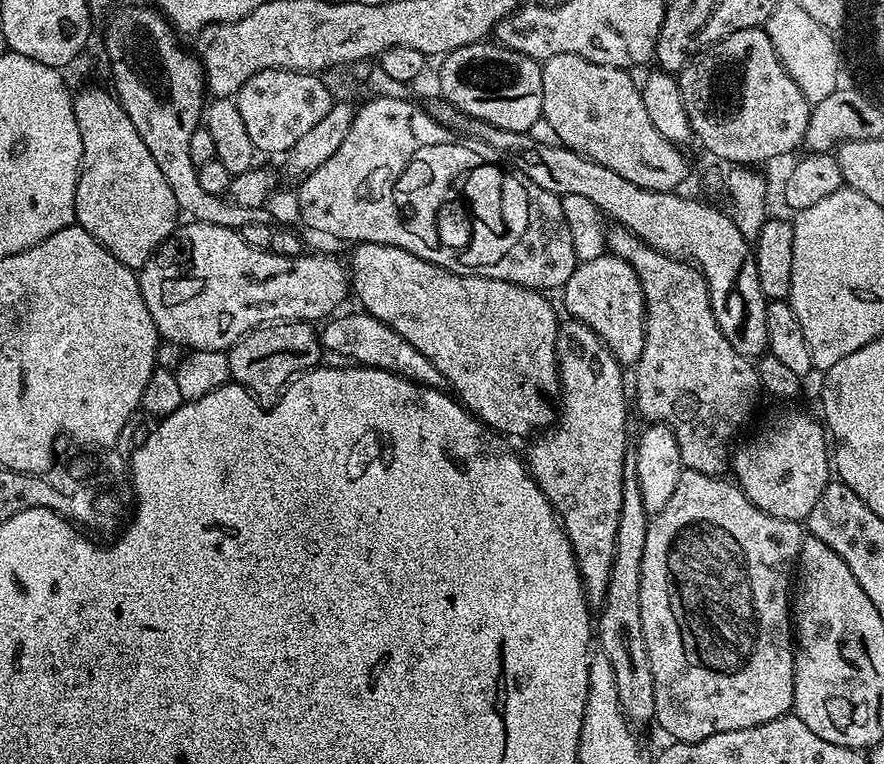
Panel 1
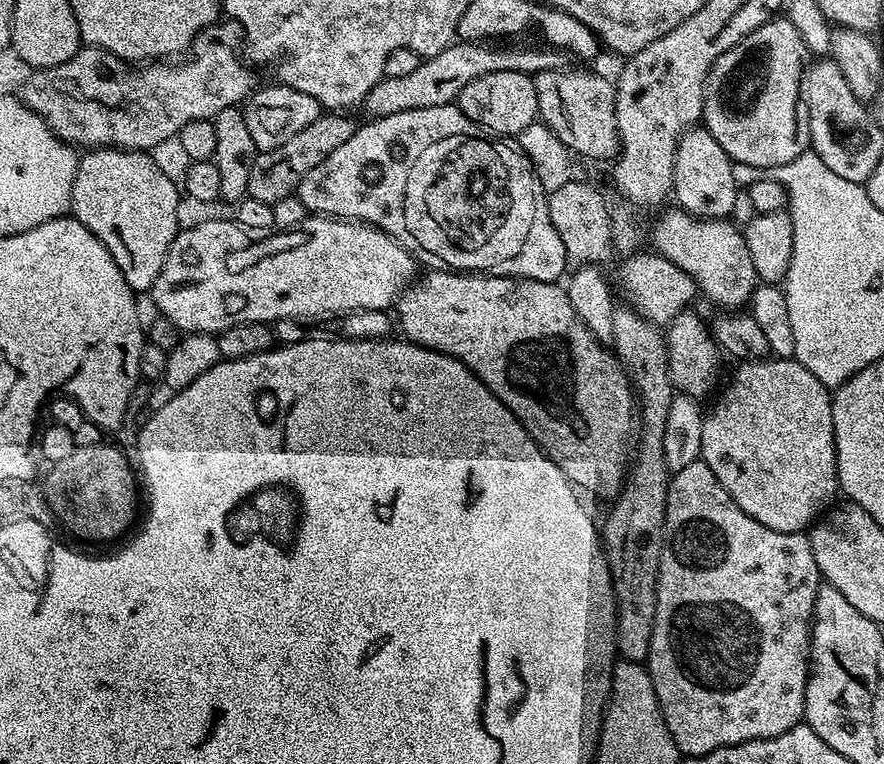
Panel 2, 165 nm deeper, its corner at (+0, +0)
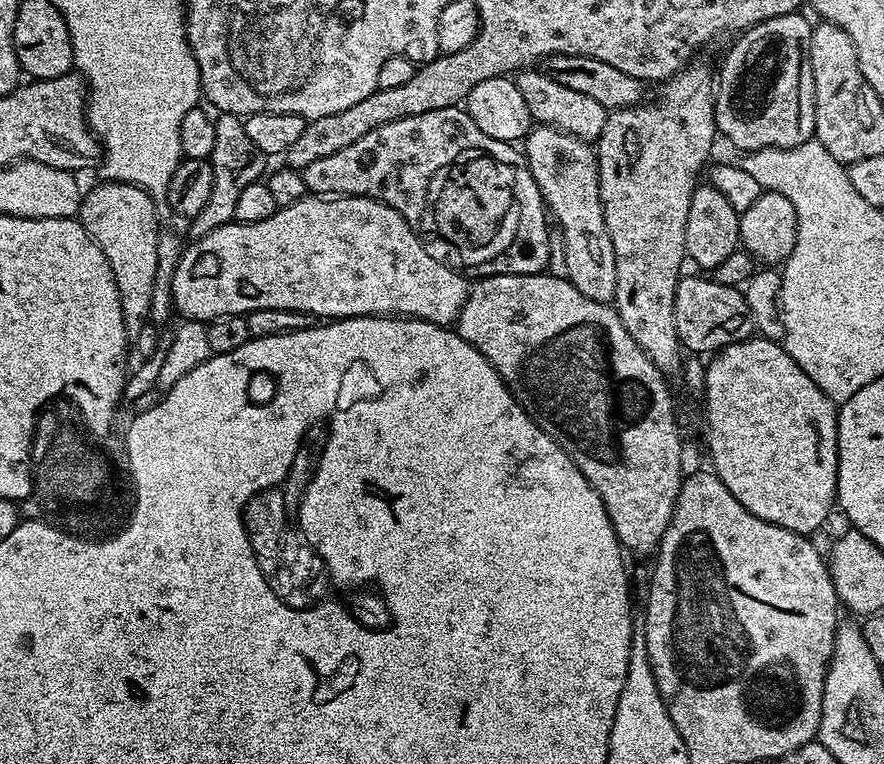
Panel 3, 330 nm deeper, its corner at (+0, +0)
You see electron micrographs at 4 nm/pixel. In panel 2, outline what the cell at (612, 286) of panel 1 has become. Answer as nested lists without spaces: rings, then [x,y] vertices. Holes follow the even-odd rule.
[[[655,251],[641,254],[628,254],[623,257],[620,269],[614,276],[614,284],[625,296],[627,307],[637,312],[643,320],[649,320],[657,326],[667,326],[672,323],[673,318],[689,307],[688,304],[695,296],[698,296],[698,289],[694,278],[682,270],[682,266],[674,266],[666,257],[657,254]]]

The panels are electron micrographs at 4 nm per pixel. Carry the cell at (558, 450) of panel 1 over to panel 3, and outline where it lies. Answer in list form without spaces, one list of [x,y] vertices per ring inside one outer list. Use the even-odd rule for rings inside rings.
[[[536,126],[523,141],[522,151],[547,211],[564,239],[567,280],[580,293],[586,294],[586,298],[612,304],[616,299],[618,274],[614,262],[614,246],[610,242],[602,210],[600,168],[596,165],[593,145],[551,126]]]

